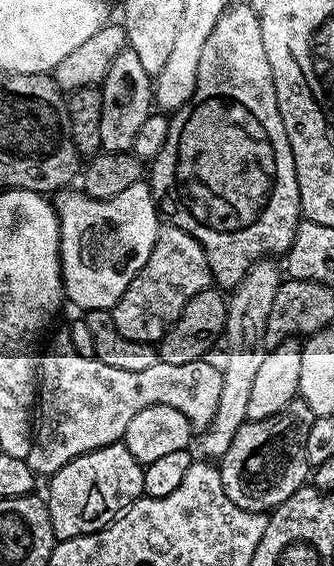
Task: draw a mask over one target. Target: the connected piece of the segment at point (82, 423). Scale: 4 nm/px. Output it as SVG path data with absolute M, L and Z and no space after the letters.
M64 327L60 329L52 337L52 346L48 349L45 357L41 356L38 361L38 396L36 416L33 424L33 436L30 447L30 453L27 456L26 463L38 477L51 477L61 470L66 463L81 457L91 449L101 449L102 446L117 444L126 431L126 423L130 423L130 419L134 419L134 415L138 415L138 411L146 411L146 407L151 405L161 405L162 407L174 407L174 411L182 411L182 415L186 415L186 419L192 424L193 430L203 431L207 429L210 419L214 419L214 411L218 411L218 399L222 396L222 369L219 364L211 365L211 360L201 359L194 363L166 363L157 359L154 367L145 367L142 371L118 371L118 367L106 367L106 363L95 360L90 357L78 355L78 351L74 351L72 346L71 328Z

